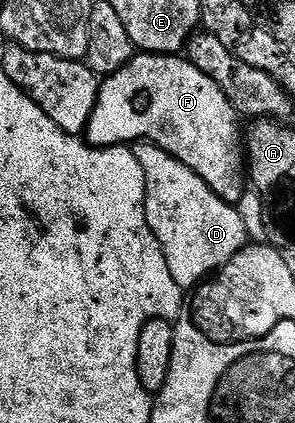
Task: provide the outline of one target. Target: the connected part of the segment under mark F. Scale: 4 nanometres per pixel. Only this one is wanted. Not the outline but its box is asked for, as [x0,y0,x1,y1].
[87,54,247,205]

